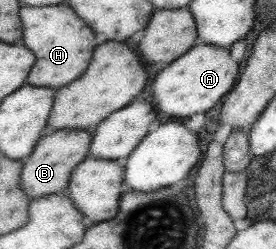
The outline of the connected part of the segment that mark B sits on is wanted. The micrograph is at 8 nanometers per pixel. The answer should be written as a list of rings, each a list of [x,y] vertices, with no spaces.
[[[70,128],[45,132],[37,141],[32,155],[23,161],[21,188],[31,199],[66,193],[73,169],[90,153],[92,136],[92,130]]]

